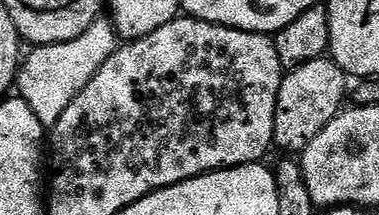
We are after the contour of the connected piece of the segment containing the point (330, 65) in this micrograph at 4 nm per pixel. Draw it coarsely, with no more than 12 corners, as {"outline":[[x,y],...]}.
{"outline":[[333,59],[283,75],[274,144],[300,154],[343,111]]}

